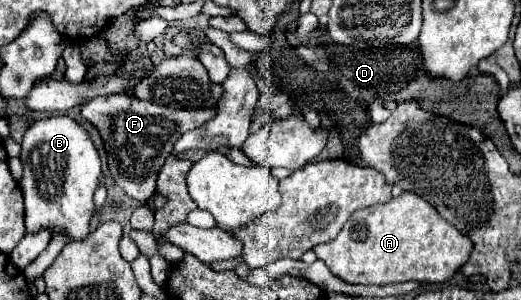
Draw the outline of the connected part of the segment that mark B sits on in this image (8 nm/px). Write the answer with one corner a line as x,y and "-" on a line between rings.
53,116
45,120
37,120
23,136
21,144
21,160
23,160
23,180
21,190
25,196
25,226
29,232
49,230
51,234
63,232
69,240
85,240
91,234
91,218
95,214
93,194
101,182
101,160
87,132
67,116

